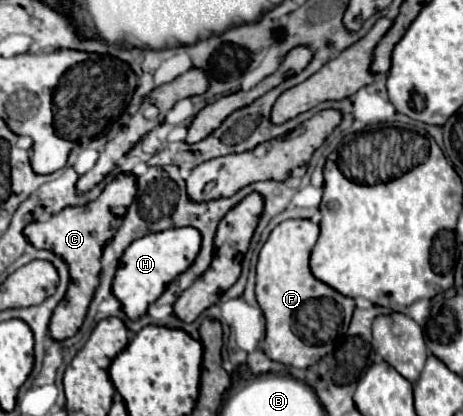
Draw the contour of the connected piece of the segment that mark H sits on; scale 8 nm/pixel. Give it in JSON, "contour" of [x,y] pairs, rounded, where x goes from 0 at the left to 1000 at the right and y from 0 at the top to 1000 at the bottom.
{"contour":[[[408,543],[335,558],[335,563],[292,577],[266,606],[257,625],[257,644],[244,668],[244,707],[261,726],[274,764],[283,769],[305,764],[317,750],[317,736],[356,702],[365,678],[417,635],[430,606],[430,591],[434,591],[434,563]]]}

